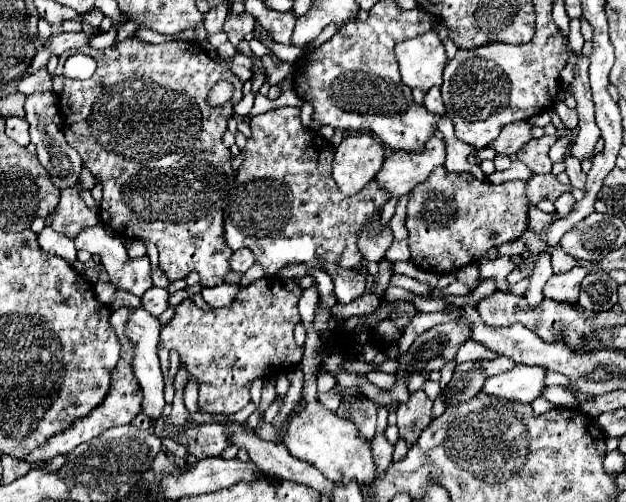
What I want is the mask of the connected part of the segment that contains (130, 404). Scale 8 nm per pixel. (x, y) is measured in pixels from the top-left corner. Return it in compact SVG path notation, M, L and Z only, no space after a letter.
M120 307L120 309L112 311L112 315L110 315L110 325L112 325L112 329L116 331L116 335L118 335L118 339L120 339L120 343L122 343L122 355L120 355L120 361L118 361L116 369L112 371L110 393L108 393L108 397L104 399L104 403L98 405L88 417L76 419L66 431L58 433L58 435L52 437L48 443L44 443L44 445L40 445L38 449L34 449L34 453L30 453L30 455L26 457L26 461L30 461L30 463L42 461L42 459L48 461L48 459L52 459L52 457L56 457L56 455L60 455L60 453L66 455L66 453L70 453L72 449L76 449L80 443L86 443L86 441L98 437L98 435L104 433L106 429L132 423L132 419L140 413L140 405L142 405L144 393L142 393L138 381L134 381L134 373L132 373L132 357L134 357L132 351L134 351L134 347L132 347L132 341L130 341L128 335L126 335L126 323L128 323L130 313L132 313L130 307Z

